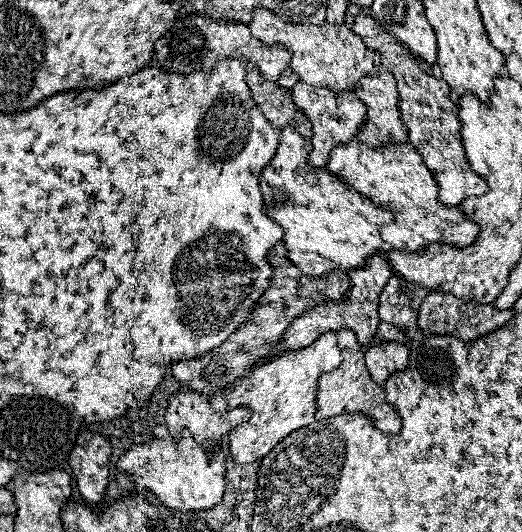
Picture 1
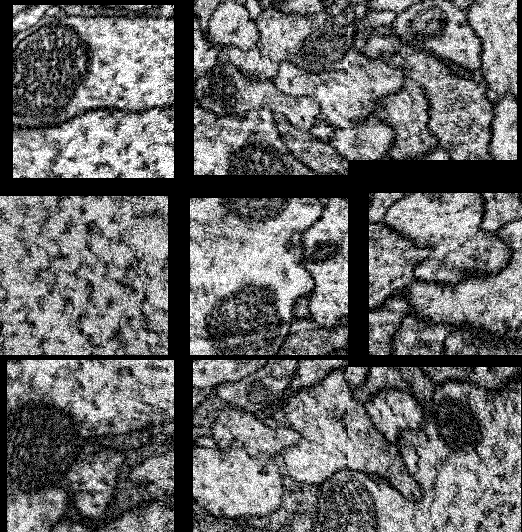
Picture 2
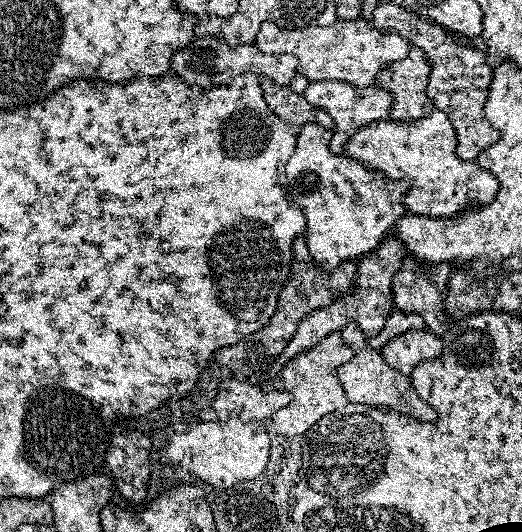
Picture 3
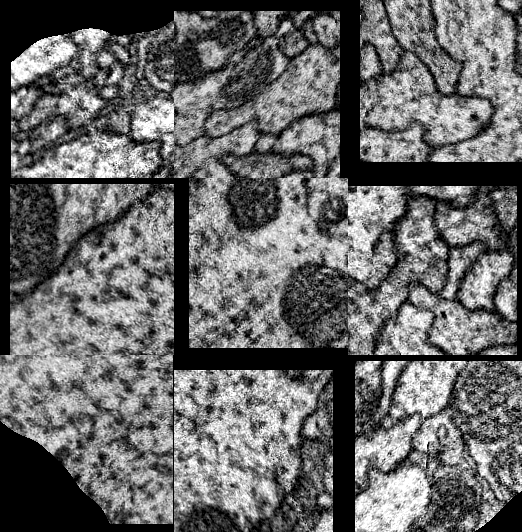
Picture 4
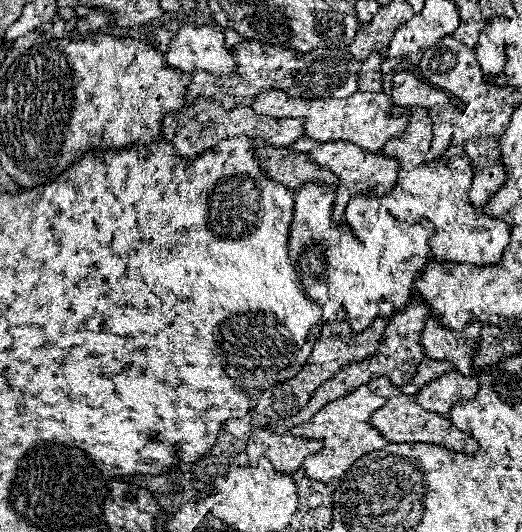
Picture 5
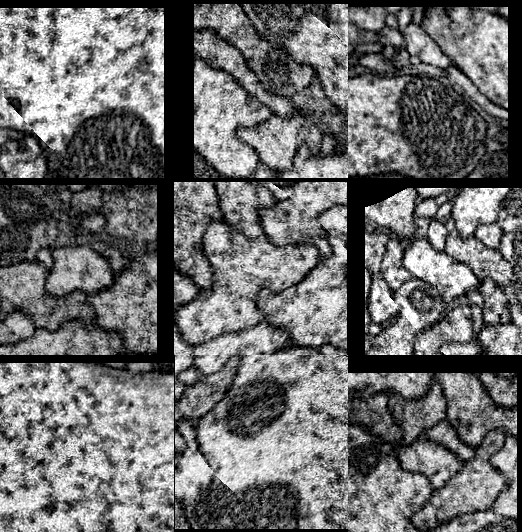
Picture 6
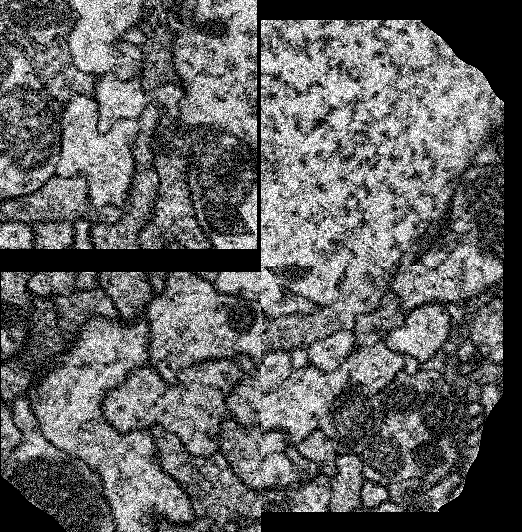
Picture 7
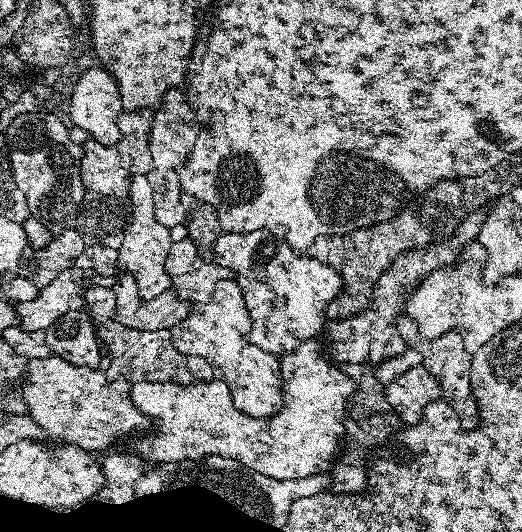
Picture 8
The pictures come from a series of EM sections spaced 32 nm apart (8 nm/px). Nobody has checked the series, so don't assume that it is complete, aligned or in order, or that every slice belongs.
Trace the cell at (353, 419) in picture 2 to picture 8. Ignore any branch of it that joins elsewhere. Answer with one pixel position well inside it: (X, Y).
(448, 360)

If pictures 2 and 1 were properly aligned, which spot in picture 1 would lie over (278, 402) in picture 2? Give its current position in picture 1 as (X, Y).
(237, 382)

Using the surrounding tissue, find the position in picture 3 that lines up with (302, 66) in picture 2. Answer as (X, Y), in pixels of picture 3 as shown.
(285, 21)

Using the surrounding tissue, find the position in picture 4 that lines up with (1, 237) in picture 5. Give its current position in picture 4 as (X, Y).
(34, 343)

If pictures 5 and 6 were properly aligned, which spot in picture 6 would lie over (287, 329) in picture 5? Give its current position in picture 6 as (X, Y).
(200, 493)

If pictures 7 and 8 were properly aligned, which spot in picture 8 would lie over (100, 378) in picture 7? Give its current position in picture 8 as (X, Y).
(293, 404)

